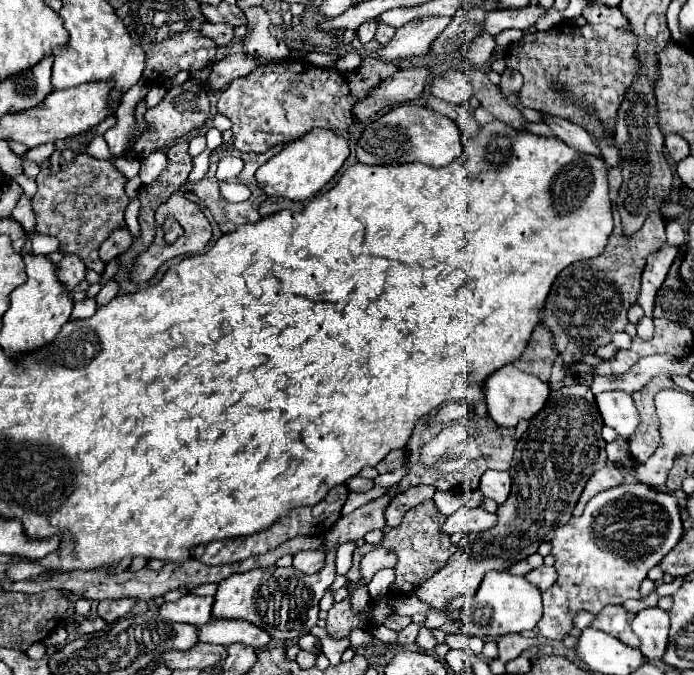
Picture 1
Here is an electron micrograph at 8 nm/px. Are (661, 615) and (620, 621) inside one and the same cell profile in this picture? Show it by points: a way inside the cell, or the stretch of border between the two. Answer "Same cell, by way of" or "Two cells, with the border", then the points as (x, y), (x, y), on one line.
Two cells, with the border (634, 614), (633, 620), (631, 621), (631, 629), (634, 631), (634, 634), (636, 634), (636, 636), (640, 639), (640, 649)

